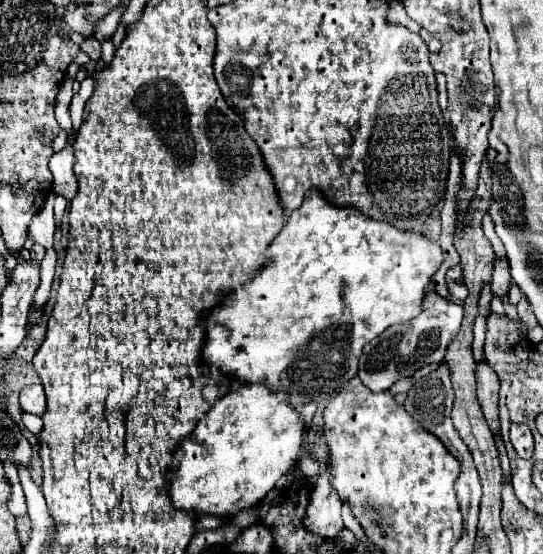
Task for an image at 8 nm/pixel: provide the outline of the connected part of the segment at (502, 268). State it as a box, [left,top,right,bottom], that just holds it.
[492,260,510,296]

